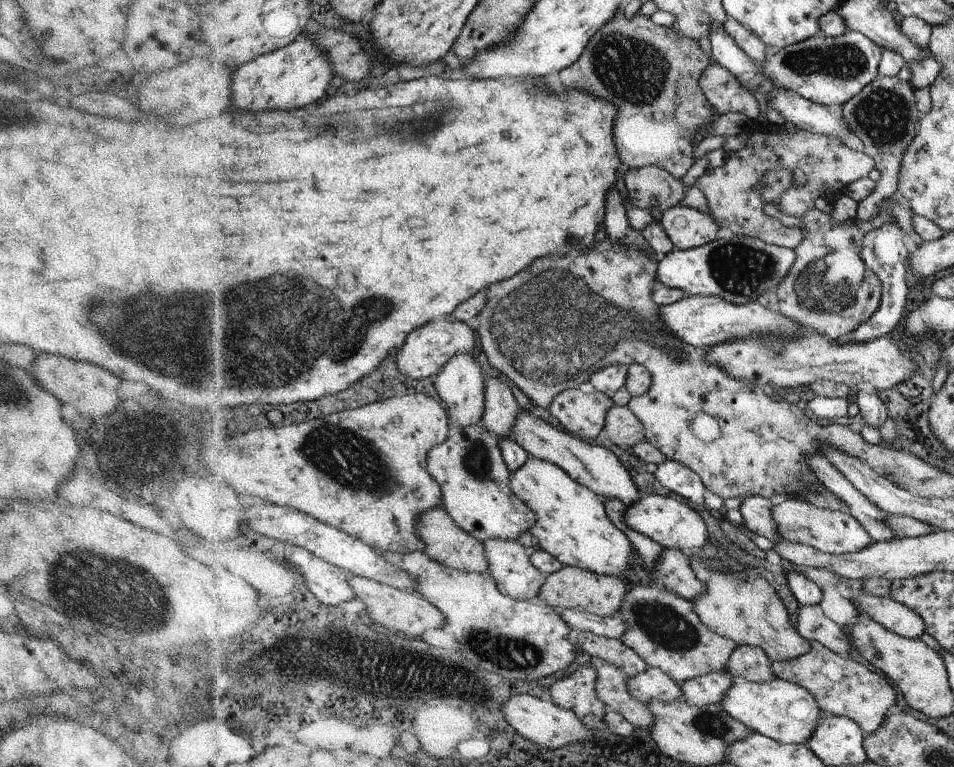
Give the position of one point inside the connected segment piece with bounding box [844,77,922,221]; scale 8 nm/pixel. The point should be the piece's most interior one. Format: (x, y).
(883, 114)

